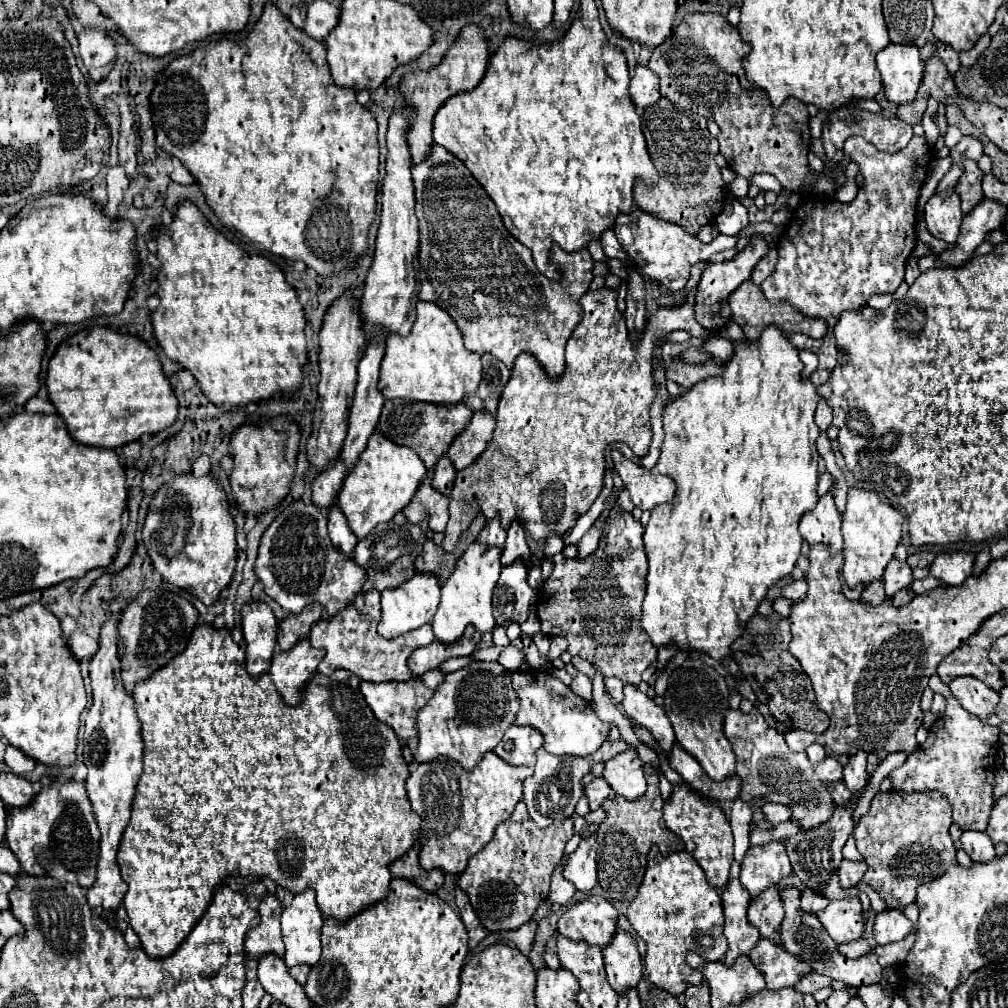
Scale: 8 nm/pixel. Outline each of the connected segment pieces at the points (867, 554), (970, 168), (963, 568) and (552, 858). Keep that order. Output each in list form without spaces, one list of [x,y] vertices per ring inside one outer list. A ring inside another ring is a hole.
[[[860,487],[848,489],[846,511],[842,513],[842,537],[844,537],[842,575],[848,585],[858,585],[858,583],[868,585],[870,581],[882,577],[884,567],[894,557],[894,549],[900,543],[902,523],[904,515],[896,507],[884,503],[876,491]]]
[[[964,159],[962,161],[962,177],[958,179],[958,183],[954,185],[954,191],[958,193],[960,201],[962,201],[962,211],[968,213],[982,197],[982,171],[978,167],[976,161],[972,159]]]
[[[944,551],[936,555],[930,567],[930,575],[946,585],[962,585],[972,575],[974,561],[976,557],[972,553]]]
[[[520,801],[504,823],[494,831],[492,841],[468,861],[458,883],[468,893],[472,909],[490,931],[518,929],[532,919],[536,907],[548,897],[550,871],[562,857],[566,841],[574,835],[574,821],[568,817],[552,827],[540,829],[530,819],[524,801]]]

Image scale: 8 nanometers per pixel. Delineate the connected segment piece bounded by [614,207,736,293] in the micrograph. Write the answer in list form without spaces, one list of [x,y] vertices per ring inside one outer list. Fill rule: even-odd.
[[[632,207],[630,213],[620,213],[614,221],[614,231],[616,231],[616,237],[618,237],[620,245],[624,247],[624,251],[634,259],[638,271],[648,275],[650,279],[660,281],[672,293],[684,289],[684,285],[690,279],[690,269],[696,263],[712,257],[718,251],[731,249],[736,245],[736,236],[721,233],[712,243],[702,243],[698,237],[690,235],[678,223],[658,219],[658,217],[642,211],[640,207]]]

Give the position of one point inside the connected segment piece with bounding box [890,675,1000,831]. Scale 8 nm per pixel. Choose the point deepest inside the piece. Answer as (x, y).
(958, 758)

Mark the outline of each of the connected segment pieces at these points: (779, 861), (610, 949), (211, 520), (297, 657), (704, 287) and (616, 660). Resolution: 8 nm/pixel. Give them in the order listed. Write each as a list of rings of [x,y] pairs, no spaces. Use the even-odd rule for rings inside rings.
[[[770,841],[762,847],[750,847],[742,861],[740,881],[744,889],[756,897],[768,885],[778,885],[792,873],[792,865],[786,847],[778,841]]]
[[[616,929],[614,939],[602,949],[604,965],[608,973],[608,983],[616,993],[622,993],[626,987],[636,987],[642,977],[642,957],[638,953],[636,941],[624,929]]]
[[[178,473],[170,483],[162,485],[150,503],[142,529],[142,541],[154,563],[154,569],[164,577],[164,581],[190,591],[204,605],[212,605],[222,589],[232,581],[236,567],[236,523],[230,515],[228,497],[214,477],[194,477],[194,473]]]
[[[302,637],[288,651],[274,651],[270,677],[288,705],[296,705],[300,701],[300,689],[316,673],[322,655],[324,649],[314,649],[308,637]]]
[[[754,235],[752,241],[750,241],[734,259],[724,261],[724,263],[712,263],[712,265],[708,263],[708,267],[706,267],[704,273],[702,273],[700,287],[698,287],[698,295],[696,295],[696,321],[698,321],[702,327],[712,329],[712,331],[718,331],[718,329],[722,329],[722,327],[728,323],[728,319],[730,319],[730,309],[728,309],[728,305],[726,305],[728,295],[730,295],[738,285],[742,285],[742,283],[750,277],[754,265],[756,265],[766,253],[768,253],[768,243],[766,243],[766,239],[764,239],[762,235]]]
[[[614,505],[592,557],[582,561],[554,559],[552,585],[546,583],[536,601],[536,613],[546,635],[566,637],[570,655],[580,655],[588,663],[600,667],[604,677],[618,677],[622,683],[632,685],[642,681],[642,671],[656,661],[658,655],[648,635],[640,633],[644,631],[640,627],[640,607],[648,569],[642,535],[642,523],[620,505]],[[642,647],[650,647],[650,655],[646,655]]]

